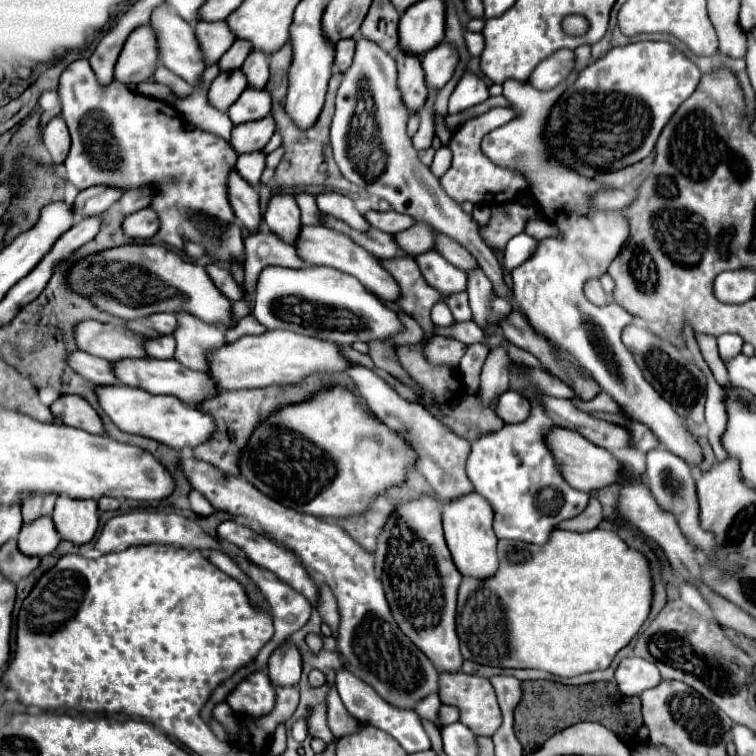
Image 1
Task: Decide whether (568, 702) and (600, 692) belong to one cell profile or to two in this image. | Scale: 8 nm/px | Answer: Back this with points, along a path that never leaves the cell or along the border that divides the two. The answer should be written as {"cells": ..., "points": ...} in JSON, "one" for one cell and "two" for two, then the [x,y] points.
{"cells":"one","points":[[584,696]]}

